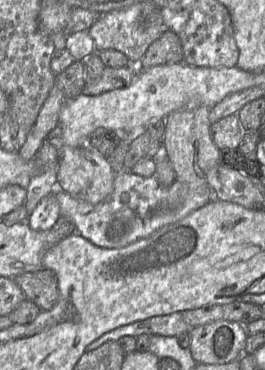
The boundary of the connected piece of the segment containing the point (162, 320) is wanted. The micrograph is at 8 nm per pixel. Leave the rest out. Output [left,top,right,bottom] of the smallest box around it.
[85,312,190,352]

